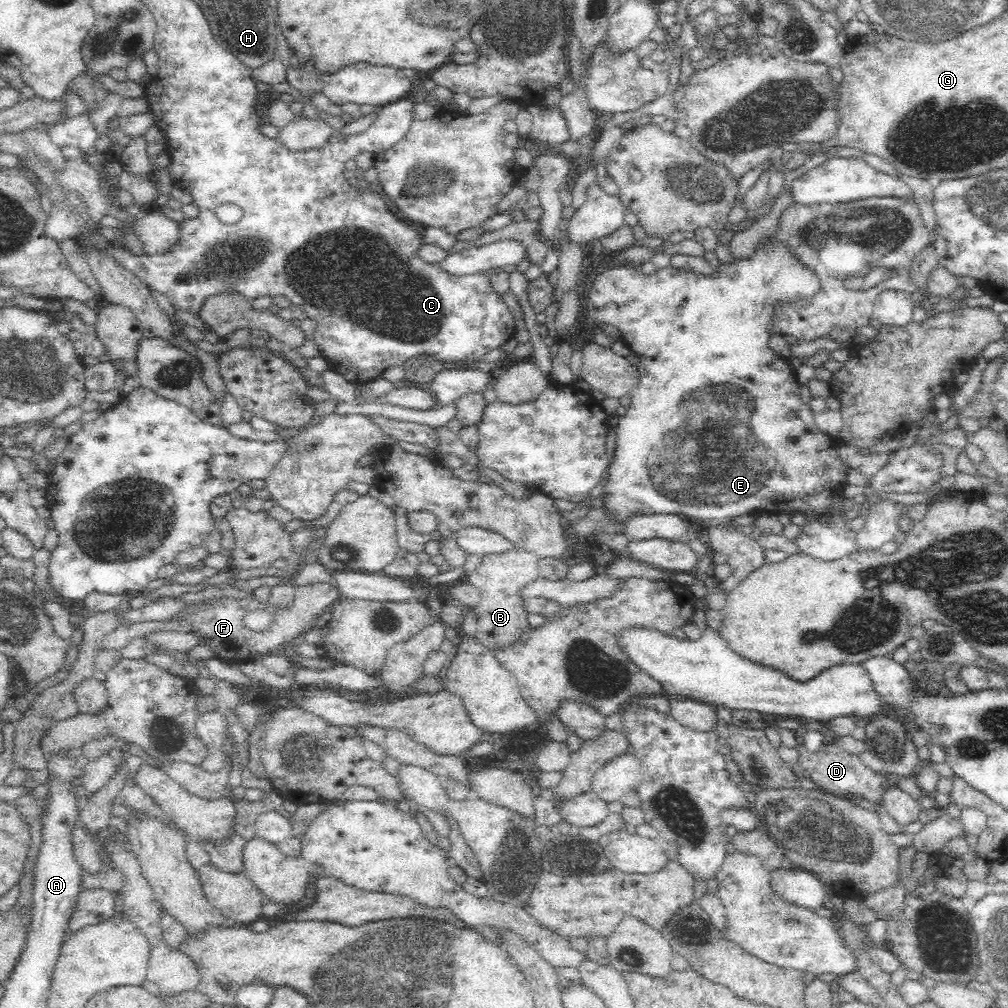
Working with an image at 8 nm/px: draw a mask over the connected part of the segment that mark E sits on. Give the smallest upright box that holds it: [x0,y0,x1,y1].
[583,243,857,561]

